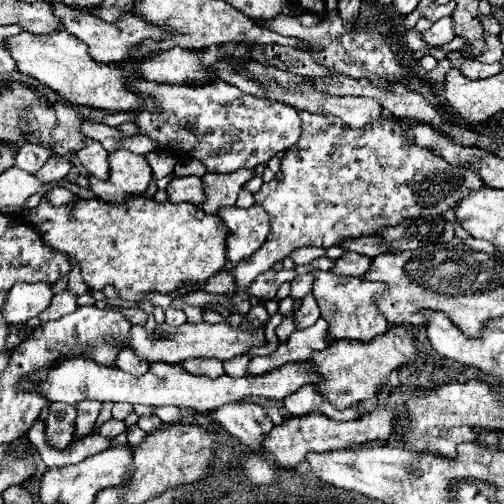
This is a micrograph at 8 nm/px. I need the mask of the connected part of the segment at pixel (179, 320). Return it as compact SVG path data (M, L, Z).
M168 307L168 309L164 311L164 315L166 315L166 323L168 323L168 325L174 325L174 327L184 325L184 323L188 321L186 315L184 315L184 311L180 311L180 309L172 309L172 307Z

